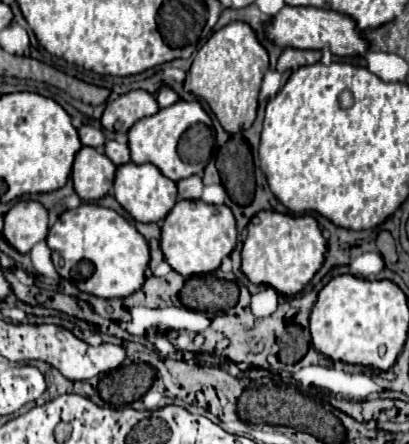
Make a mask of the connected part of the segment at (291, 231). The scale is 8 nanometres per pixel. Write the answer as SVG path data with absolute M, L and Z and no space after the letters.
M258 212L248 224L248 238L242 248L242 272L252 284L276 288L284 296L294 296L314 278L324 262L326 240L312 216L288 216L280 212Z

